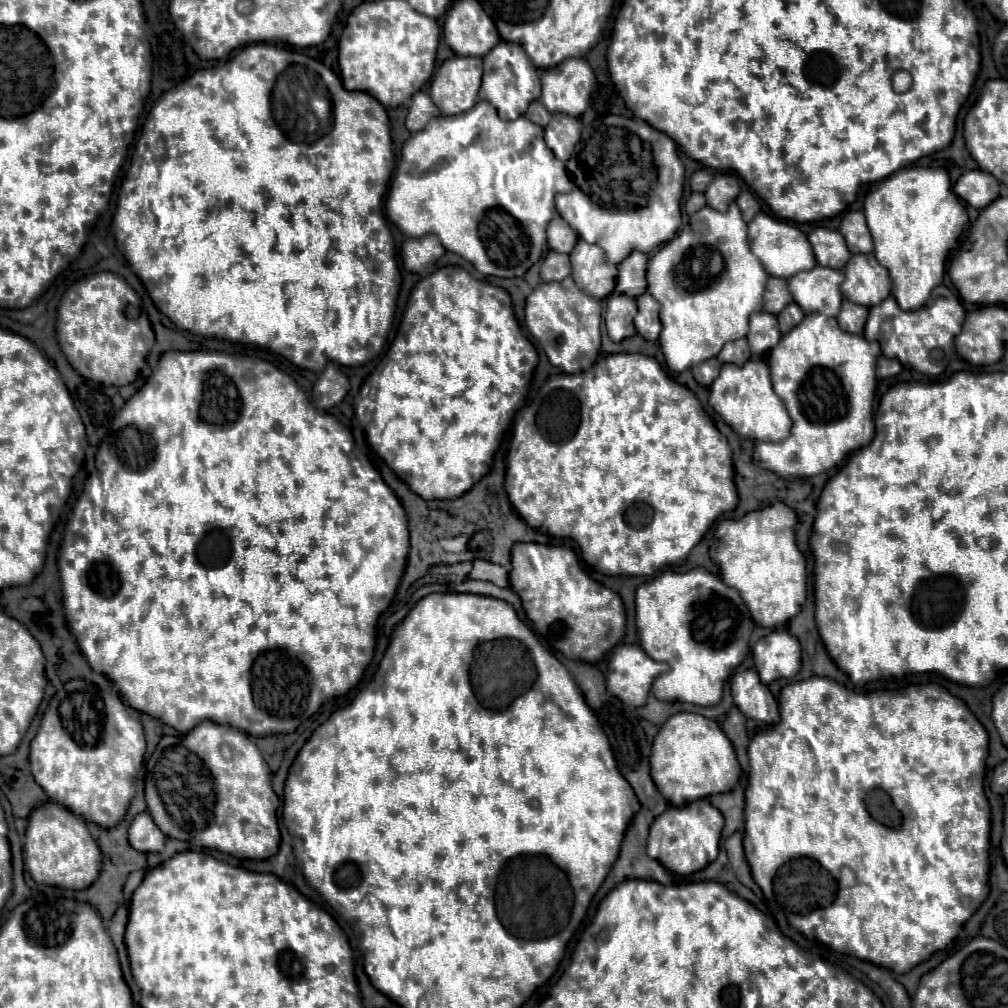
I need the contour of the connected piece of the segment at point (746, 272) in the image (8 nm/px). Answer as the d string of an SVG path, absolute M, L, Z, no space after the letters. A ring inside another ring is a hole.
M735 203L729 205L725 213L719 213L711 207L703 207L689 217L689 221L679 229L675 239L665 243L647 265L647 291L659 301L661 311L659 319L663 323L661 329L661 349L669 369L685 371L705 361L707 357L715 357L719 349L727 341L735 341L747 335L749 315L763 309L763 289L767 283L767 273L759 259L749 249L747 223L741 217L741 211Z

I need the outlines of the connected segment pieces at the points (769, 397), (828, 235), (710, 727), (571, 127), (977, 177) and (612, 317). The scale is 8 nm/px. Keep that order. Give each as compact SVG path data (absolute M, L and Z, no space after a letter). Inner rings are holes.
M749 359L743 367L725 363L719 377L709 387L709 405L723 417L727 425L743 439L751 441L783 441L791 433L791 417L783 401L771 389L769 365L761 359Z
M815 227L809 233L809 243L813 247L813 253L815 253L815 259L819 265L827 265L827 267L841 271L851 257L851 253L843 241L843 235L839 231Z
M677 713L665 721L655 735L649 763L657 789L675 807L733 789L741 773L733 745L717 721L697 713Z
M553 115L545 127L545 141L557 159L567 161L581 137L581 121L567 115Z
M967 171L955 183L955 193L975 209L985 209L991 201L999 197L999 183L991 173Z
M613 293L607 299L605 325L611 341L623 341L635 335L635 325L633 325L635 313L637 313L637 305L633 297L623 297L619 293Z

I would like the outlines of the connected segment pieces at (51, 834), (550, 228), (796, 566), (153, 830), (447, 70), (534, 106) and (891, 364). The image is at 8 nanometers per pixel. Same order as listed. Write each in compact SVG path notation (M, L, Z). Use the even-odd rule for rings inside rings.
M47 801L29 815L25 845L23 845L25 867L35 883L47 883L63 889L87 889L99 875L101 851L97 841L91 837L85 821L71 813L67 807Z
M559 215L547 225L547 243L557 253L571 253L577 239L577 233Z
M771 501L767 507L757 511L747 511L741 519L723 519L715 531L715 545L711 547L711 557L717 561L721 579L725 585L739 591L743 603L747 605L753 621L761 627L777 627L785 625L791 617L795 617L807 595L807 557L797 547L795 525L799 515L795 509L787 507L781 501Z
M139 813L129 825L129 845L141 853L151 851L163 851L165 847L165 835L161 829L153 823L149 813Z
M451 57L437 69L429 95L443 115L469 111L477 101L483 61L479 57Z
M533 101L533 103L529 105L525 117L527 117L529 121L533 121L533 123L545 127L545 125L549 123L549 119L551 119L551 113L549 113L549 111L539 103L539 101Z
M879 357L877 359L877 379L887 379L887 377L895 377L901 373L901 363L899 361L891 361L887 357Z

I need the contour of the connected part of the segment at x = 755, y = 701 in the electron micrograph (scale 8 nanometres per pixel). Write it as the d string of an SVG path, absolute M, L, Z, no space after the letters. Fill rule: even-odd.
M747 669L741 673L735 673L731 677L731 693L735 705L745 713L749 719L757 719L763 723L775 723L779 721L779 711L777 711L777 701L759 681L759 675L755 669Z

